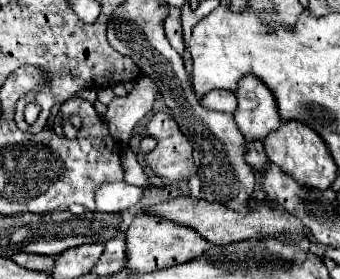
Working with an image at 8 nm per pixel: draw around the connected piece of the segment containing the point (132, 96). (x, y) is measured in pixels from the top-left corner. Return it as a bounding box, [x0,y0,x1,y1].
[105,75,157,145]

